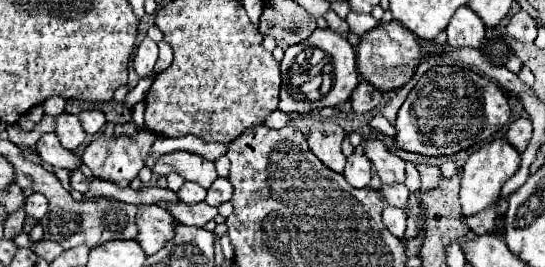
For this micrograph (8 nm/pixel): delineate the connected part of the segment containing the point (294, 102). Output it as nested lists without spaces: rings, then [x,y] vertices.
[[[315,29],[311,33],[311,37],[307,37],[305,41],[301,41],[297,45],[291,45],[285,51],[285,57],[281,61],[281,79],[283,79],[283,85],[281,85],[279,109],[285,113],[311,113],[311,111],[319,111],[323,107],[337,107],[337,105],[349,101],[351,93],[359,85],[355,49],[349,45],[349,41],[345,37],[339,37],[329,29]]]

